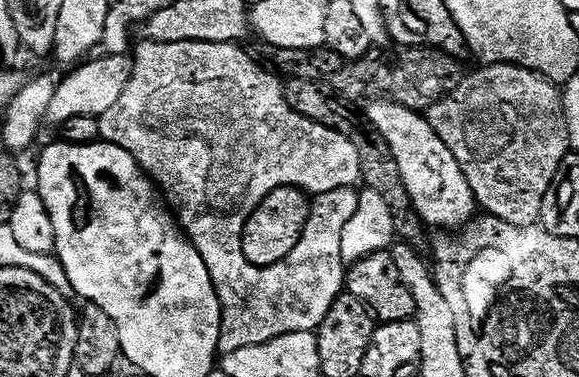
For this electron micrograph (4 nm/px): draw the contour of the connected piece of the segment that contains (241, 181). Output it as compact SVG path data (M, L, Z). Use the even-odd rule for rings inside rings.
M144 40L139 50L136 48L133 53L133 64L131 66L131 78L129 87L125 87L121 99L105 111L99 119L99 136L106 144L116 145L129 155L133 155L136 165L140 165L144 173L155 182L165 198L166 204L173 210L182 230L187 235L188 241L194 245L195 250L205 259L205 267L209 267L209 275L215 284L215 290L222 305L222 323L219 328L219 353L232 353L241 351L241 347L253 347L257 343L265 343L269 339L277 339L281 335L289 335L297 331L310 333L318 330L319 325L329 315L333 303L341 296L346 288L347 262L341 255L341 234L345 231L345 223L353 217L357 206L360 203L360 192L350 185L359 185L361 181L361 159L357 147L345 139L337 131L333 131L324 125L313 123L305 119L293 107L289 107L285 85L276 74L270 69L264 69L250 52L246 53L243 47L238 44L229 43L157 43L156 41ZM281 187L293 187L302 189L308 195L321 193L311 201L309 219L306 221L305 231L298 241L297 247L290 252L286 260L277 265L270 265L268 268L257 267L245 259L243 250L243 232L249 215L253 215L260 203L273 191Z

